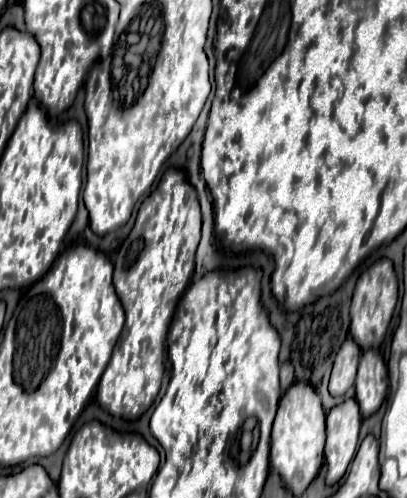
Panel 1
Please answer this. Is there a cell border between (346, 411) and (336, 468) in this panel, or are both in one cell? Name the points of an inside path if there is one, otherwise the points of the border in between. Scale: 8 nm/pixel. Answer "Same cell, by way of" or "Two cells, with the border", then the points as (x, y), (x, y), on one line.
Same cell, by way of (338, 467)

